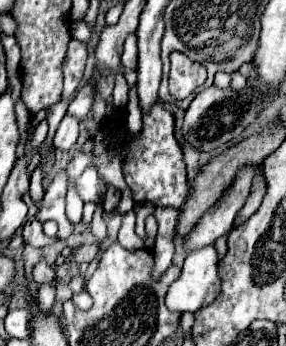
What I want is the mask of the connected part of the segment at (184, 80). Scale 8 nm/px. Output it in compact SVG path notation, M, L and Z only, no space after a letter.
M172 51L169 55L170 73L169 85L170 95L184 99L190 93L194 93L204 81L206 81L206 69L200 63L194 63L180 51Z

